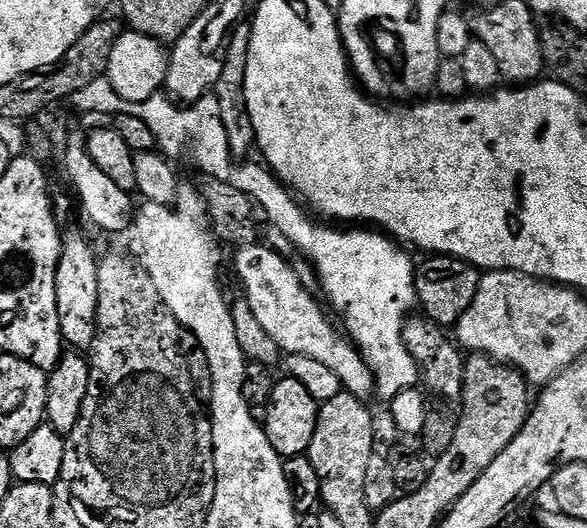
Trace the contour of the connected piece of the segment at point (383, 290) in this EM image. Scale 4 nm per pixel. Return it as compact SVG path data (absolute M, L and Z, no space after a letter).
M102 78L91 82L91 86L83 86L83 90L71 97L71 104L81 112L102 112L106 118L112 118L118 112L143 118L143 122L151 126L151 134L155 134L157 148L166 157L193 156L201 174L227 182L227 186L235 186L235 190L247 193L254 205L265 211L272 227L282 232L290 245L296 251L298 248L313 263L321 279L321 288L329 295L334 310L345 316L344 331L348 339L373 371L376 395L388 402L395 394L418 387L419 369L403 342L406 319L418 307L415 260L413 264L408 256L410 253L396 239L377 230L344 232L341 229L344 227L330 226L310 215L302 201L264 163L238 162L229 150L227 129L223 127L223 118L219 118L216 94L200 96L188 106L178 106L165 94L132 104L119 98L109 79Z

